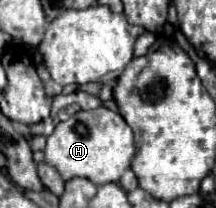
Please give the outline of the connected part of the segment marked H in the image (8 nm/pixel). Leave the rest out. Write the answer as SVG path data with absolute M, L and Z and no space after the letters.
M99 107L93 111L75 113L71 119L61 121L47 137L45 163L55 167L59 175L69 181L71 177L85 177L95 185L117 183L123 171L131 165L135 155L133 131L125 119L111 109Z

